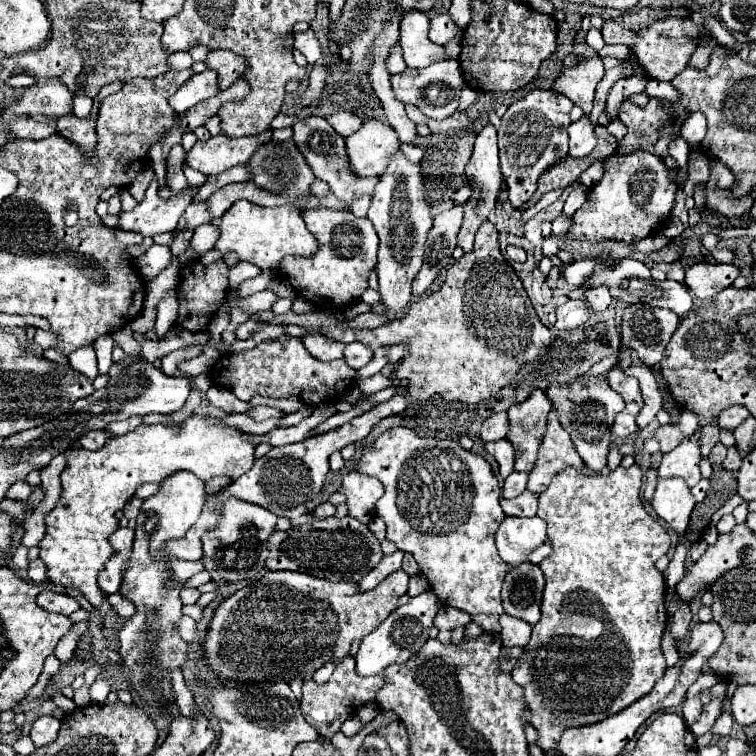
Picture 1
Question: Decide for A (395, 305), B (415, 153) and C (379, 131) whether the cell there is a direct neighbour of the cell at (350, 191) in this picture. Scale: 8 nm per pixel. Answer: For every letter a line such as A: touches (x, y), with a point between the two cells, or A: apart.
A: touches (375, 186)
B: apart
C: touches (352, 167)

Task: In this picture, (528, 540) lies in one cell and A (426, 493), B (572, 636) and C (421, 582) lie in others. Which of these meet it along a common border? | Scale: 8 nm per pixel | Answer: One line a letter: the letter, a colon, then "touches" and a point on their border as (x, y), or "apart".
A: touches (496, 545)
B: touches (545, 523)
C: apart

